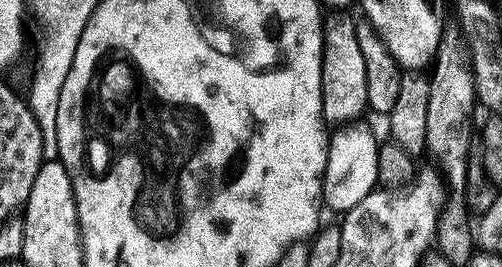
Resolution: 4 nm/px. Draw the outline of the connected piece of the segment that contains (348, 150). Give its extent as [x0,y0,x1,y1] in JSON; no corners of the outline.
[321,122,380,214]

